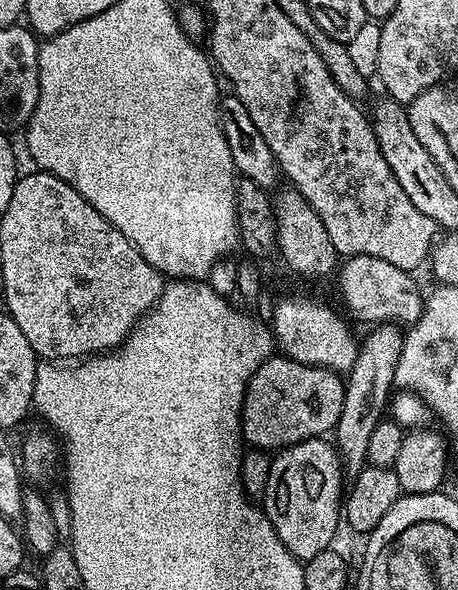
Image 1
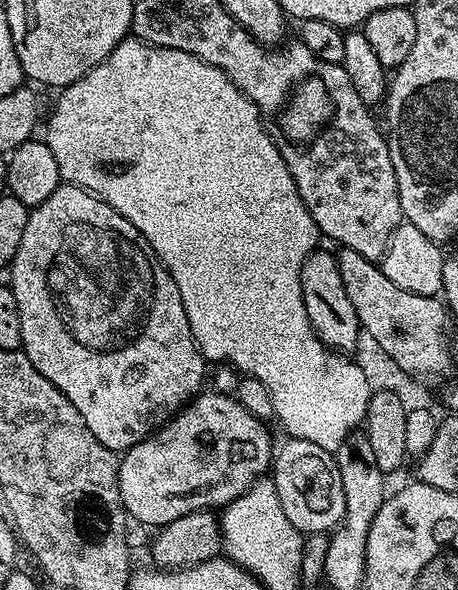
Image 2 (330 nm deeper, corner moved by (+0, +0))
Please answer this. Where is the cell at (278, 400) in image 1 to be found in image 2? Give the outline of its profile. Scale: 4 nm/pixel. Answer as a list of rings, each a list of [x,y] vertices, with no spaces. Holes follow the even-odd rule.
[[[204,390],[188,401],[167,424],[119,457],[120,500],[133,521],[163,526],[183,515],[205,510],[220,510],[238,499],[269,471],[274,460],[269,425],[239,403],[236,396]]]

